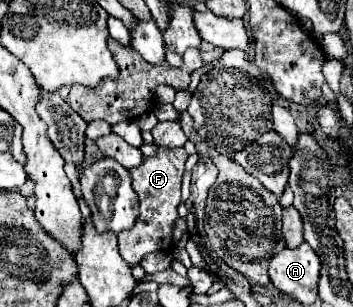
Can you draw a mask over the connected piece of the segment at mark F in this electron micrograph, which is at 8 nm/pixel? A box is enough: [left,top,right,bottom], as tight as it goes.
[118,147,186,265]

